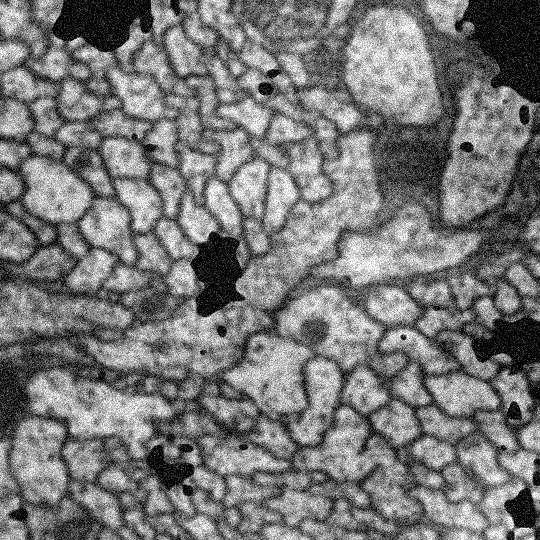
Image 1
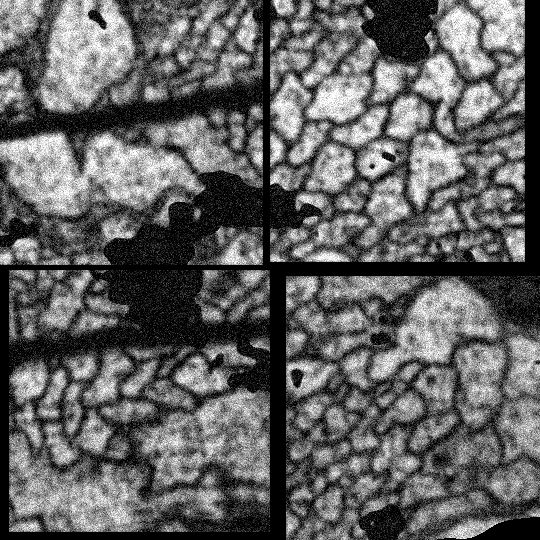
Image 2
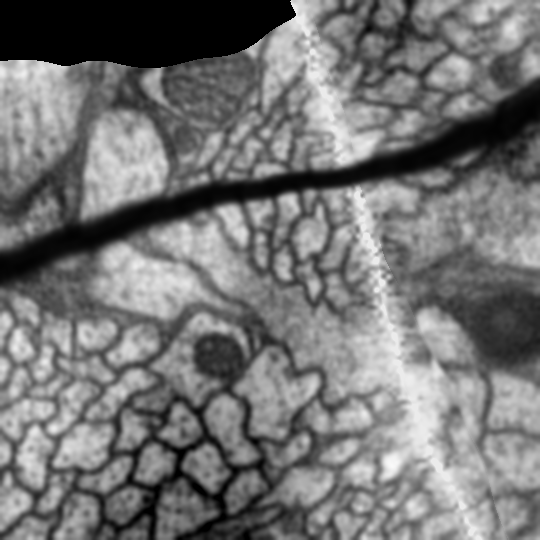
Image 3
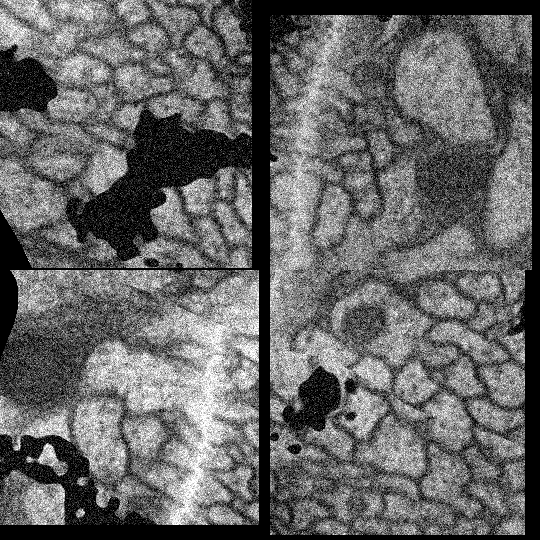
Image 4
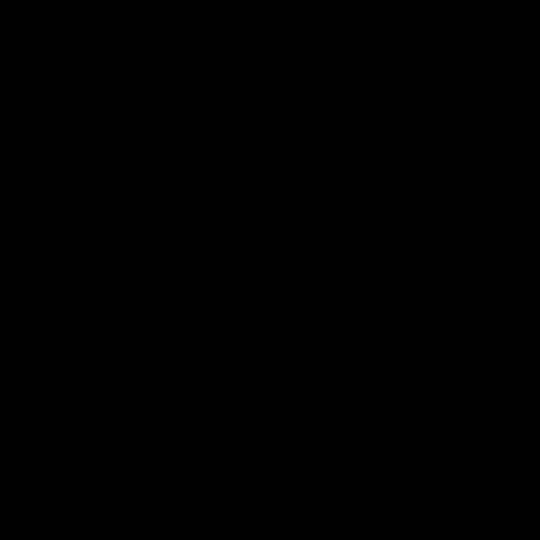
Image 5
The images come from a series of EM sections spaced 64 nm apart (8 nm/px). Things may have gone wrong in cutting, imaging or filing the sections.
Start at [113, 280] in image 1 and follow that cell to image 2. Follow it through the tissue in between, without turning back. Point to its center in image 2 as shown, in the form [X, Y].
[95, 435]

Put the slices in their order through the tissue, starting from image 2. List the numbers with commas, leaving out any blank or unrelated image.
2, 3, 4, 1

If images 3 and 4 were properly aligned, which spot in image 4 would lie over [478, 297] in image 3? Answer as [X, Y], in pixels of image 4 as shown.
[62, 338]

